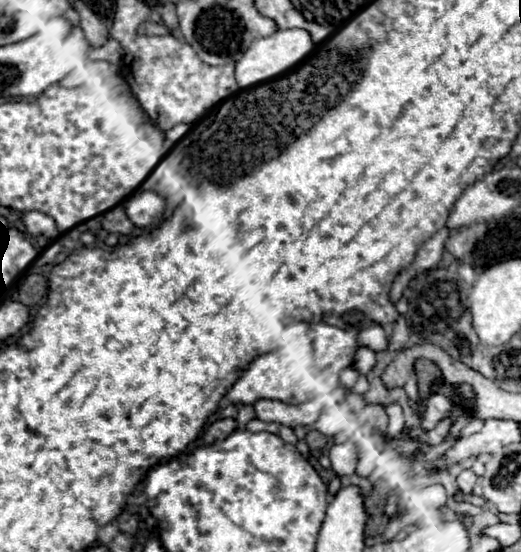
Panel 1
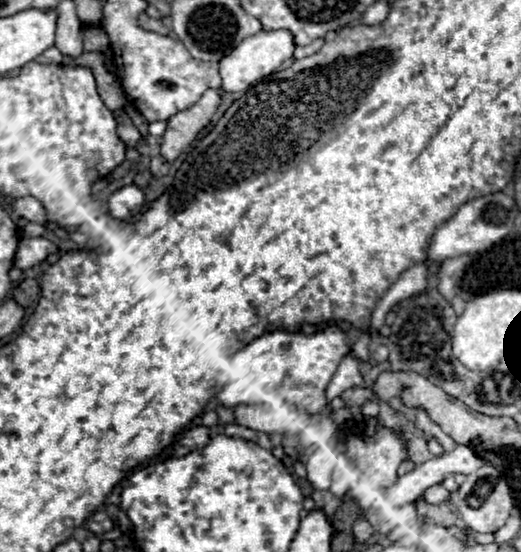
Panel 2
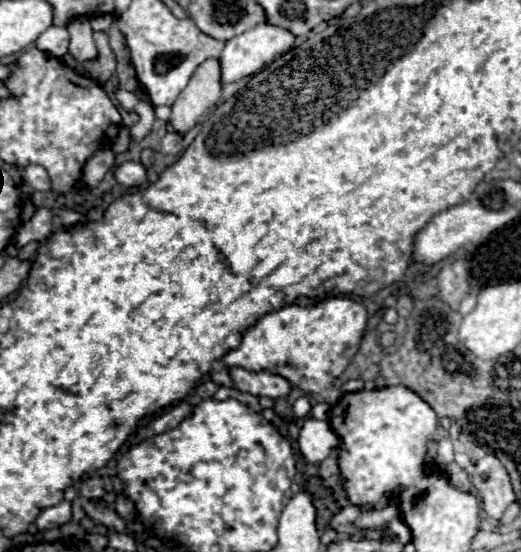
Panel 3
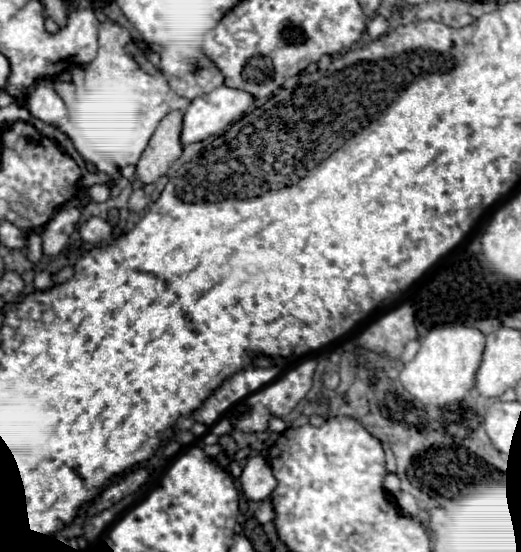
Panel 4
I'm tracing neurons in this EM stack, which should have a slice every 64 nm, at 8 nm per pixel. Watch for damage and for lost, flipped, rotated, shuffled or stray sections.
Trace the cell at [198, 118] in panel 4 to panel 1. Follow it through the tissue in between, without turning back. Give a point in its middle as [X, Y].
[267, 64]

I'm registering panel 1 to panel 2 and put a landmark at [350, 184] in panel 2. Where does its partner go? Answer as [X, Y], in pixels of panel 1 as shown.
[354, 164]

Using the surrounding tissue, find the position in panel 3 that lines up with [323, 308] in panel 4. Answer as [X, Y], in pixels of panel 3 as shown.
[353, 241]

